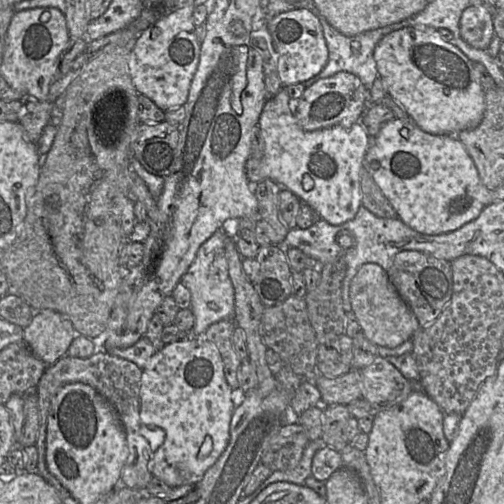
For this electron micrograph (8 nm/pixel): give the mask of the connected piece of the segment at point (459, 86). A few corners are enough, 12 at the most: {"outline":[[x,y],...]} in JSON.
{"outline":[[439,29],[374,50],[387,94],[427,133],[479,125],[485,90]]}

